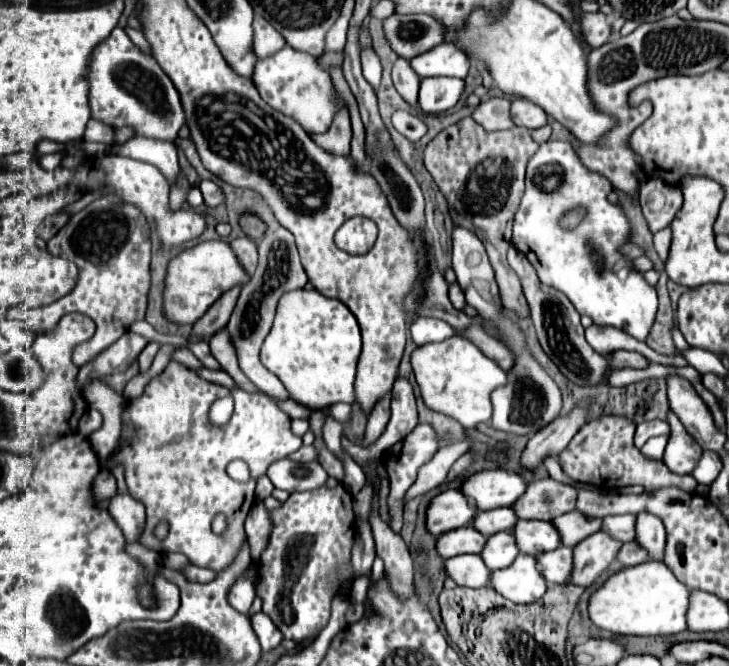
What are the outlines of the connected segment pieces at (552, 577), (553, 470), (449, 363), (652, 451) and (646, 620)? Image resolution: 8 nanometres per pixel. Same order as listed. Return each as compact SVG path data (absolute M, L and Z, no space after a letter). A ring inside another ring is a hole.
M559 546L553 552L537 556L537 564L549 584L569 584L573 570L573 548Z
M547 457L543 460L543 464L546 467L547 473L551 478L564 484L571 485L574 483L574 481L563 472L560 464L555 458Z
M459 334L437 344L419 346L411 354L411 366L425 404L435 412L455 418L467 430L475 430L479 424L491 420L491 392L507 382L507 374L497 362L487 358L471 340Z
M655 436L655 438L651 438L651 440L647 440L647 444L641 448L641 452L645 454L645 456L649 456L649 458L663 458L663 450L665 450L665 446L667 446L667 436Z
M643 562L613 574L589 600L589 618L595 626L623 636L671 636L687 630L691 590L671 574L663 562Z

